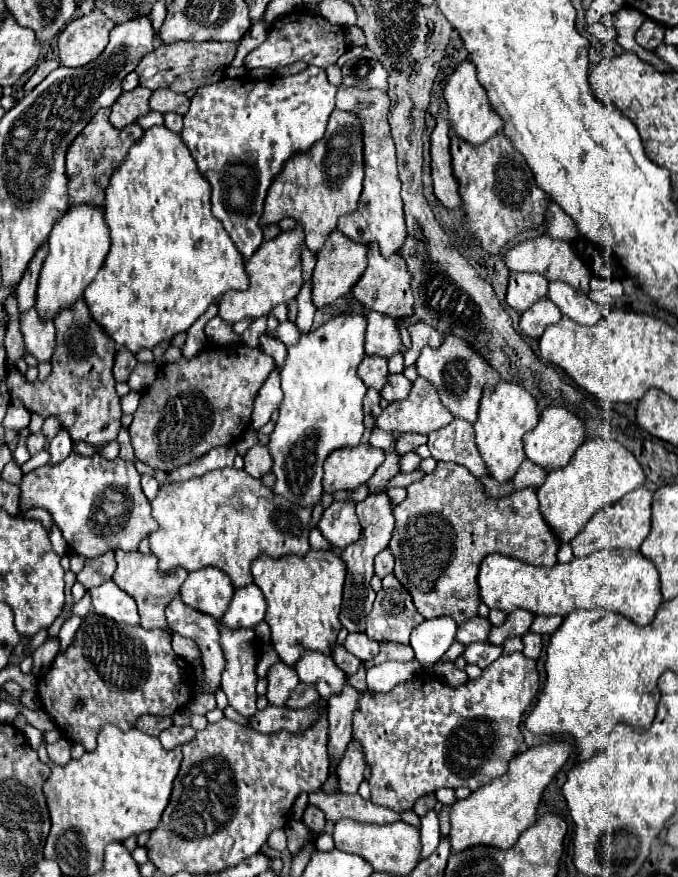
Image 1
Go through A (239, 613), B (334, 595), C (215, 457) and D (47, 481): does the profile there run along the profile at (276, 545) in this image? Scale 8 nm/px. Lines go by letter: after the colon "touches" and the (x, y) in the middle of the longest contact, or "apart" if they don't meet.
A: touches (244, 586)
B: touches (274, 556)
C: touches (203, 474)
D: touches (153, 519)

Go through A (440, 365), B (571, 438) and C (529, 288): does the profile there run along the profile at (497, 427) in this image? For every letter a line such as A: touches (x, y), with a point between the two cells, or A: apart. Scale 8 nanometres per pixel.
A: touches (481, 396)
B: touches (530, 431)
C: apart

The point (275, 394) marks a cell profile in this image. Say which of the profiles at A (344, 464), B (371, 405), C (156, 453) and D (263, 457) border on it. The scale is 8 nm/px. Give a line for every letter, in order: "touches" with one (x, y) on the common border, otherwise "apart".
A: apart
B: apart
C: touches (257, 394)
D: apart

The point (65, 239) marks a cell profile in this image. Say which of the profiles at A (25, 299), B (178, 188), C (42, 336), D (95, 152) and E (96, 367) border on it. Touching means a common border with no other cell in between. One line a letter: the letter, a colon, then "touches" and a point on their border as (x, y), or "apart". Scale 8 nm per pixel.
A: touches (39, 274)
B: touches (107, 252)
C: touches (40, 315)
D: touches (88, 202)
E: touches (67, 307)

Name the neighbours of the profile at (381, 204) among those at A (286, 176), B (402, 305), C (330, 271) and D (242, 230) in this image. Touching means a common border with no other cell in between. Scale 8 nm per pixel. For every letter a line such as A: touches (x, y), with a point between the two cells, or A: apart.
A: touches (363, 160)
B: touches (380, 251)
C: touches (351, 238)
D: touches (335, 97)

